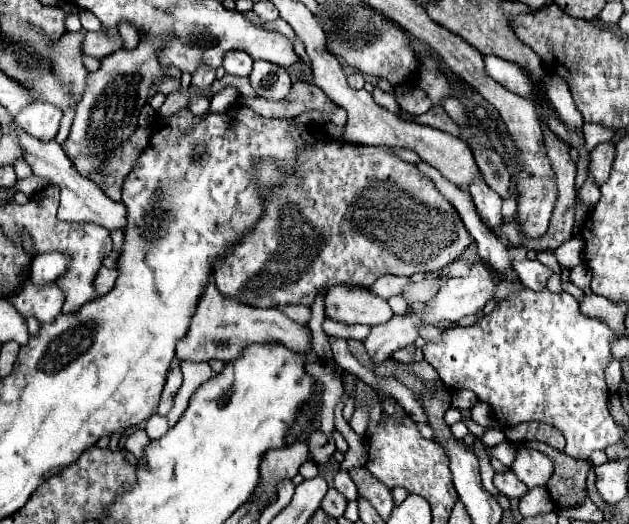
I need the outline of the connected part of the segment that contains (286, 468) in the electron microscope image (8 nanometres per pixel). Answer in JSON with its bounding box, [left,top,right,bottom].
[253,441,309,499]

